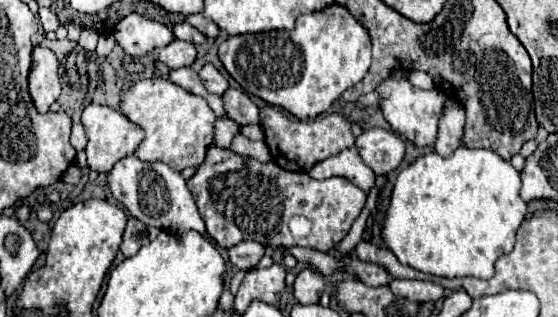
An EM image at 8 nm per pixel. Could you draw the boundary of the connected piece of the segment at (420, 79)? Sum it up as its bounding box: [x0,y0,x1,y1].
[408,70,434,90]

